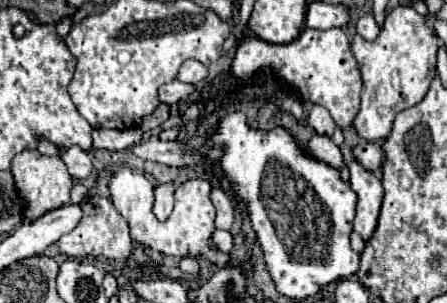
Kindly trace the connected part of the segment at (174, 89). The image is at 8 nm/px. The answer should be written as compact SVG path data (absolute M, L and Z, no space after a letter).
M173 80L169 84L163 84L159 88L159 102L165 104L177 104L179 100L183 100L187 94L191 94L195 90L193 84L183 84L179 80Z

